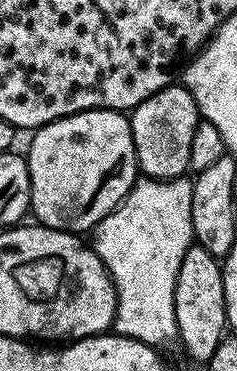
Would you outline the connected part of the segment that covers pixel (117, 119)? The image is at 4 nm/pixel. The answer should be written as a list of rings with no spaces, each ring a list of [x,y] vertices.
[[[90,109],[89,111],[81,111],[74,113],[68,117],[58,117],[56,121],[50,121],[48,125],[40,125],[38,129],[30,134],[31,146],[25,149],[27,166],[29,167],[29,179],[31,180],[31,208],[30,212],[35,213],[34,220],[40,225],[49,227],[50,229],[63,229],[66,233],[83,235],[94,230],[98,221],[105,219],[105,215],[109,215],[122,202],[125,194],[135,186],[137,180],[137,162],[135,159],[135,144],[133,143],[133,135],[131,134],[131,123],[126,112],[117,109]]]

